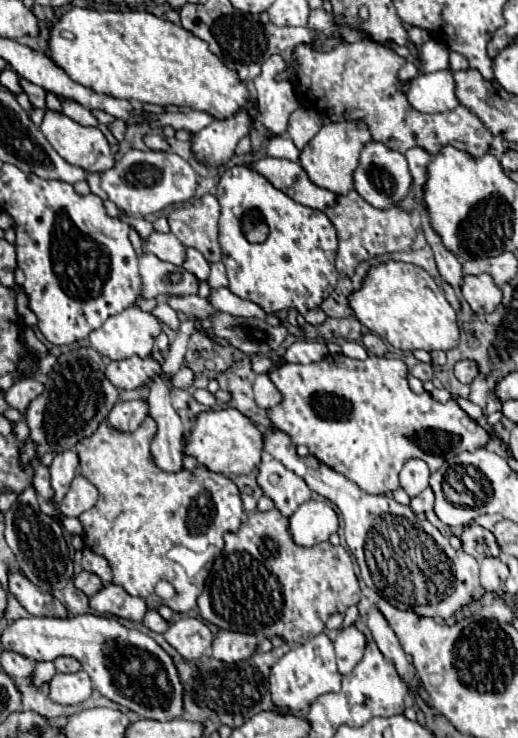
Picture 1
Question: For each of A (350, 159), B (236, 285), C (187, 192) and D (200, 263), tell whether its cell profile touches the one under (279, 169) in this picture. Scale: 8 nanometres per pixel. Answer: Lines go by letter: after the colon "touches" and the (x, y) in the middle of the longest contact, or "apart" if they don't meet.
A: touches (313, 182)
B: touches (281, 189)
C: apart
D: apart

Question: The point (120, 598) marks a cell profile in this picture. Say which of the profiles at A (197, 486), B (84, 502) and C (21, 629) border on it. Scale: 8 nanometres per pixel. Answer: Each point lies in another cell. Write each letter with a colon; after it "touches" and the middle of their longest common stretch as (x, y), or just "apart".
A: touches (131, 595)
B: apart
C: touches (108, 615)

